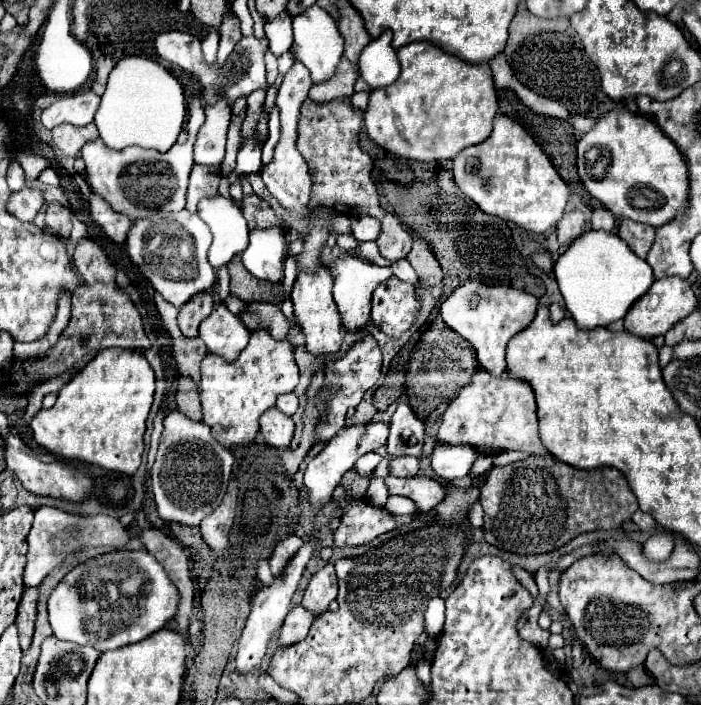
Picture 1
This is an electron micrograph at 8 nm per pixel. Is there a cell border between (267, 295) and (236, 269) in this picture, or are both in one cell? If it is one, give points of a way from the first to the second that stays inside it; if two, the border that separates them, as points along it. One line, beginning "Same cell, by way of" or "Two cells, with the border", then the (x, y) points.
Same cell, by way of (260, 290)

